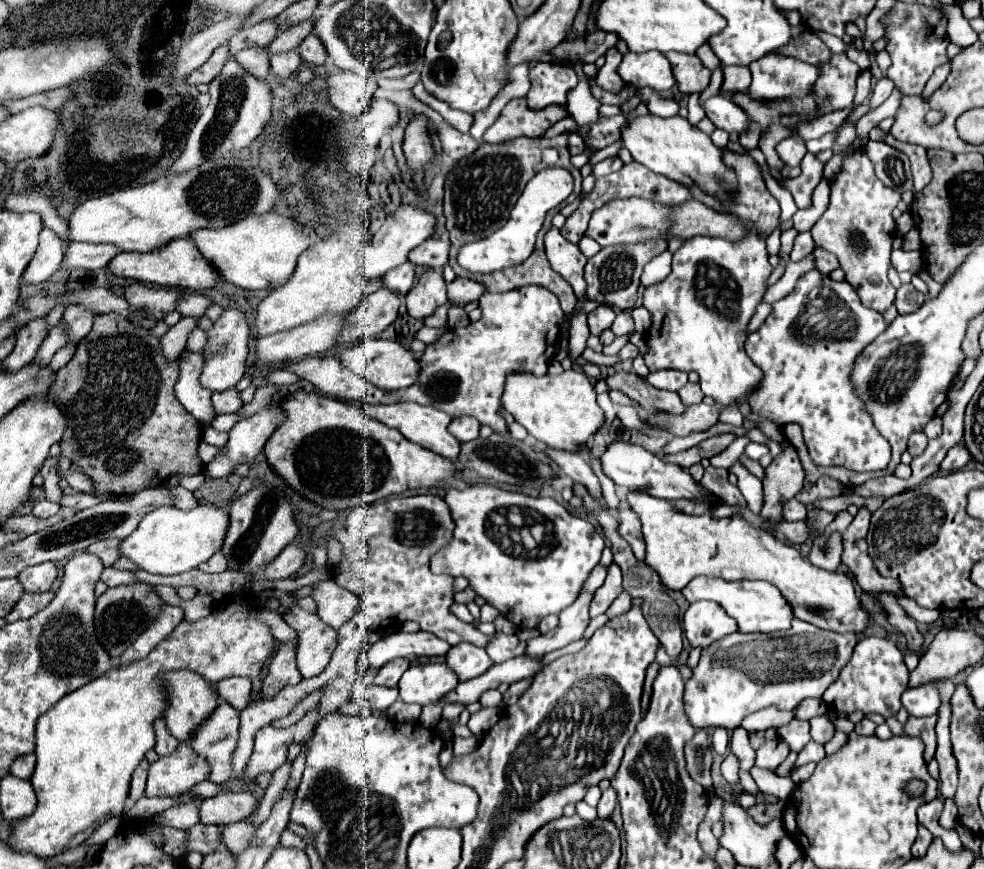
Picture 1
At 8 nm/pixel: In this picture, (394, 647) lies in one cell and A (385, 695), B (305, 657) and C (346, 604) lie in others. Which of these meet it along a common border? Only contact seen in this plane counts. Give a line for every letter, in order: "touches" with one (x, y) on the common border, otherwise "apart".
A: apart
B: apart
C: apart

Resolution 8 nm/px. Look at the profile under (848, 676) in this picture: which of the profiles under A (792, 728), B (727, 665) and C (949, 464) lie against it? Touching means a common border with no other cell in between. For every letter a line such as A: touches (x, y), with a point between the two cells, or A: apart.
A: apart
B: touches (842, 668)
C: apart

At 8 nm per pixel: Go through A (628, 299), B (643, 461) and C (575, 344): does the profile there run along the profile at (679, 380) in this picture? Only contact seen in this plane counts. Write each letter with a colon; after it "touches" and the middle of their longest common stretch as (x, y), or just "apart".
A: apart
B: apart
C: apart

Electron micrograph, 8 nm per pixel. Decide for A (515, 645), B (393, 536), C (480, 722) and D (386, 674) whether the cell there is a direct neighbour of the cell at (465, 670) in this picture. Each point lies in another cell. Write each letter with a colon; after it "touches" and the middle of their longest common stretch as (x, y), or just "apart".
A: touches (489, 657)
B: touches (470, 643)
C: apart
D: apart

